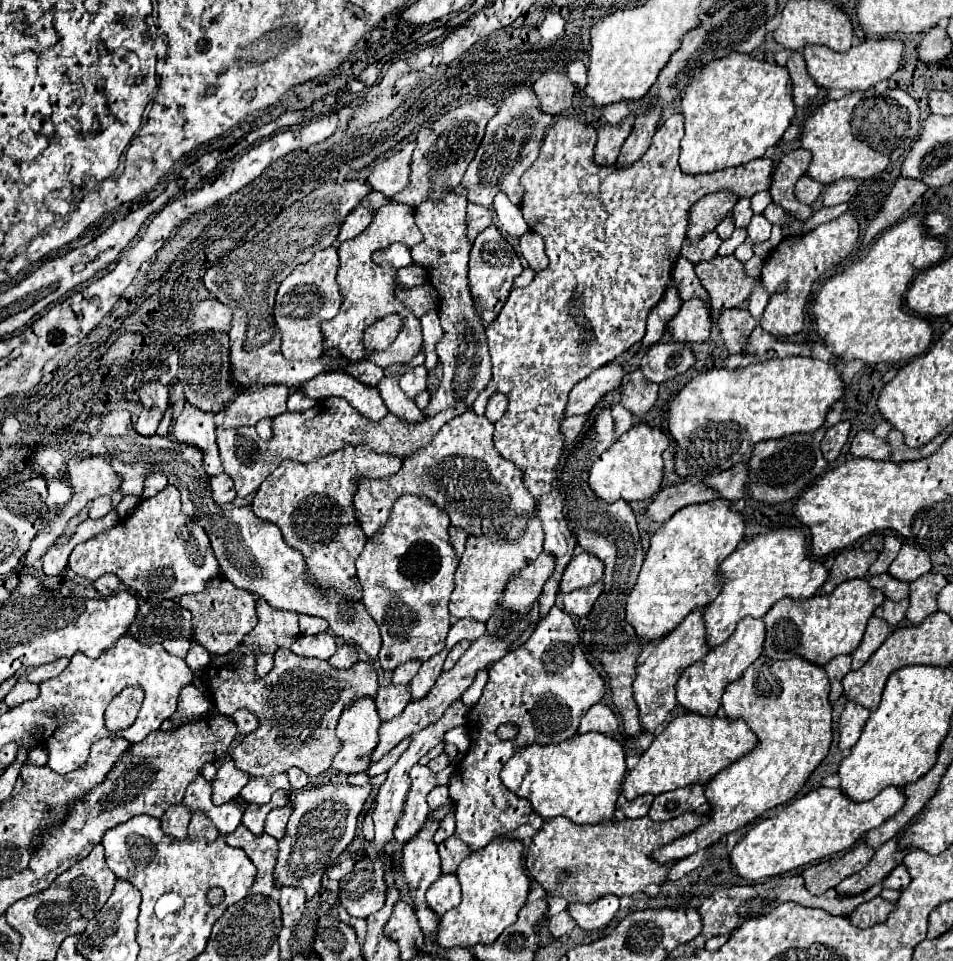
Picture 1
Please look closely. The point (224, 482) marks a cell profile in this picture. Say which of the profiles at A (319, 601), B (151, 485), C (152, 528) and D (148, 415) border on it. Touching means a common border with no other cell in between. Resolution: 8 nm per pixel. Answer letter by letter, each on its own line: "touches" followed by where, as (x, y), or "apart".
A: touches (211, 493)
B: apart
C: apart
D: apart

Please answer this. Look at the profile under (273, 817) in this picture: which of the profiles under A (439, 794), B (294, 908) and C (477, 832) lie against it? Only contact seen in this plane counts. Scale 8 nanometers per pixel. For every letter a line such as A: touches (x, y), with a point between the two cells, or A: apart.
A: apart
B: apart
C: apart

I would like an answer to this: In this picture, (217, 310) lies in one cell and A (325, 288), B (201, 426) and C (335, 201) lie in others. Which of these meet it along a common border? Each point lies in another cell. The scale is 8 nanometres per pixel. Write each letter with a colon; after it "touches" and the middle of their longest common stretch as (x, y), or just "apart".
A: apart
B: apart
C: touches (228, 307)

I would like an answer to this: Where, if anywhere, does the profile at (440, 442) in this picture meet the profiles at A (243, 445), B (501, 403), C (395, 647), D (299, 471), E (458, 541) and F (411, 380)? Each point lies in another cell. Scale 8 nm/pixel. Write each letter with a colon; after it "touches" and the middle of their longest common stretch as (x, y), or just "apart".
A: touches (434, 434)
B: touches (487, 418)
C: touches (416, 495)
D: touches (355, 491)
E: touches (461, 528)
F: apart

